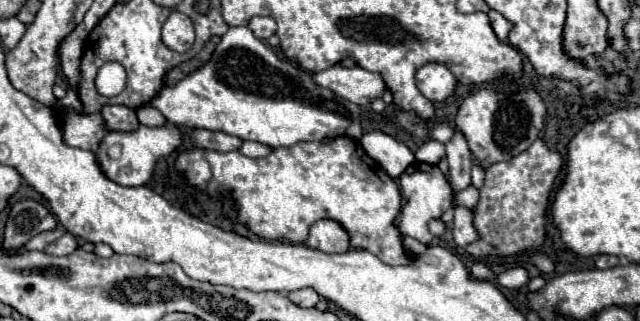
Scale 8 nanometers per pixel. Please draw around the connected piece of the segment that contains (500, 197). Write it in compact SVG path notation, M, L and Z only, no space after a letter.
M535 141L529 149L505 163L495 163L485 171L485 185L481 199L473 211L475 227L481 235L479 241L467 245L467 251L481 259L485 255L513 255L519 251L535 251L545 237L547 203L563 159L559 153L549 151L543 141Z

